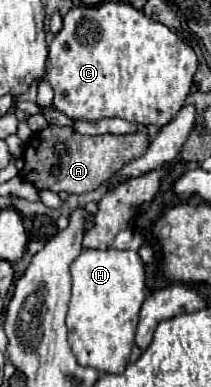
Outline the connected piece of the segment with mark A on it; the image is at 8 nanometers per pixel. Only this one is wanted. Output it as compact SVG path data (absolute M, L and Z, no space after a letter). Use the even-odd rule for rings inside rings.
M47 126L45 130L33 134L33 138L25 144L23 150L23 170L21 178L33 184L37 190L51 192L69 192L69 194L85 194L97 190L103 182L115 176L125 164L135 158L141 158L149 146L145 134L99 134L99 136L83 136L69 126ZM57 144L65 144L65 154L55 154Z

